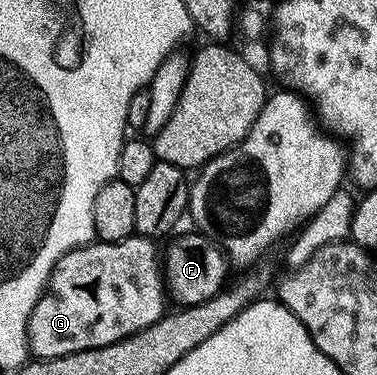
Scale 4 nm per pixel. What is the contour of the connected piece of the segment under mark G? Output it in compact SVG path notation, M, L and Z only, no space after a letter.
M132 235L121 239L120 241L100 241L96 240L90 245L83 245L79 249L69 251L64 255L58 263L53 267L51 277L47 281L47 287L43 290L43 294L39 296L39 301L33 307L33 311L29 315L29 323L27 324L27 348L36 358L60 357L61 355L73 355L77 351L85 351L86 349L96 349L97 347L105 347L109 343L117 343L126 337L132 337L135 333L141 331L157 323L163 317L165 310L168 308L168 294L165 292L165 274L161 268L161 253L155 250L156 242L149 237L140 237Z

